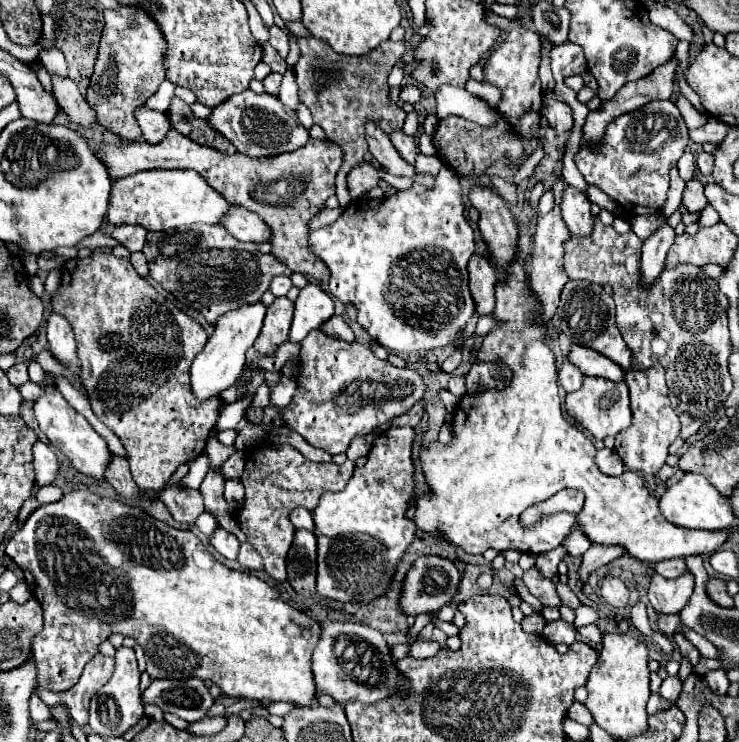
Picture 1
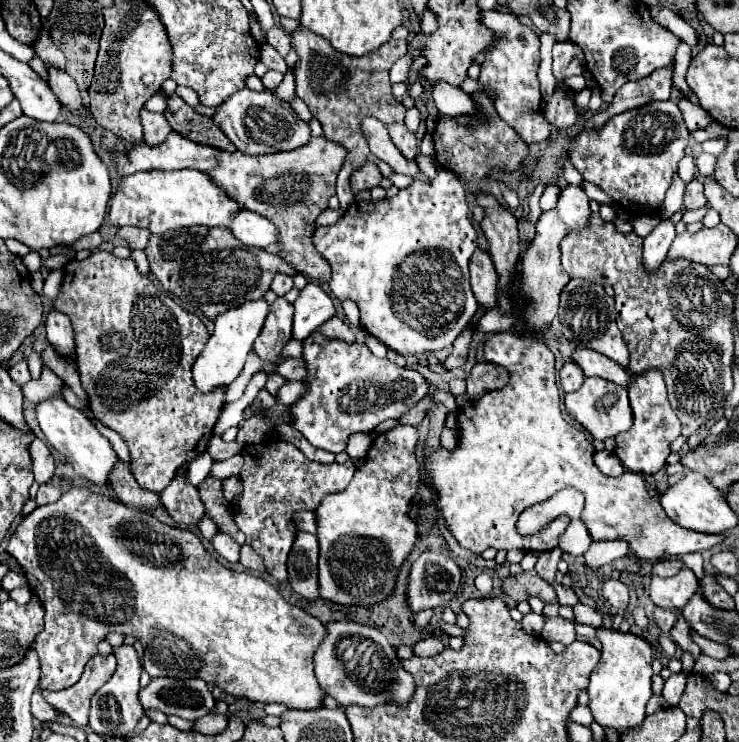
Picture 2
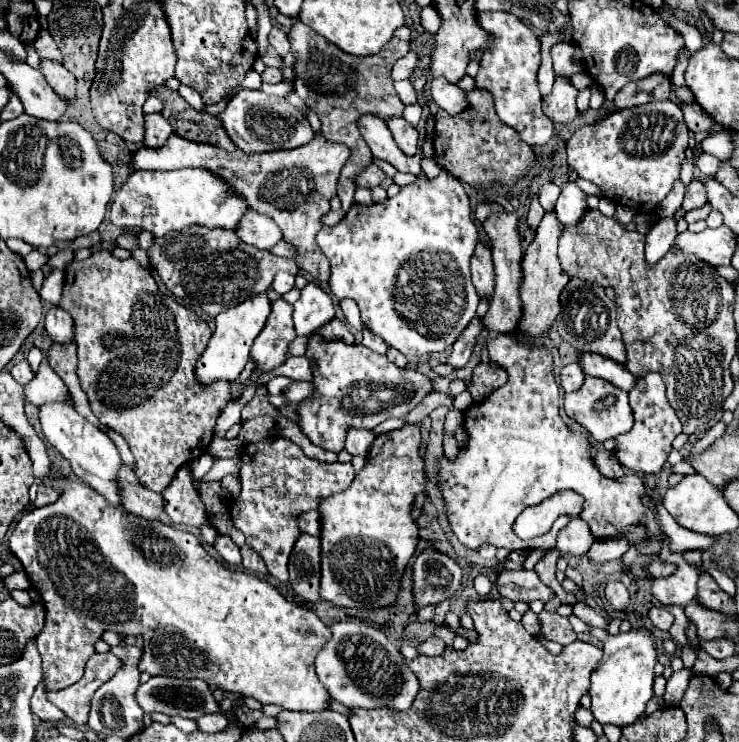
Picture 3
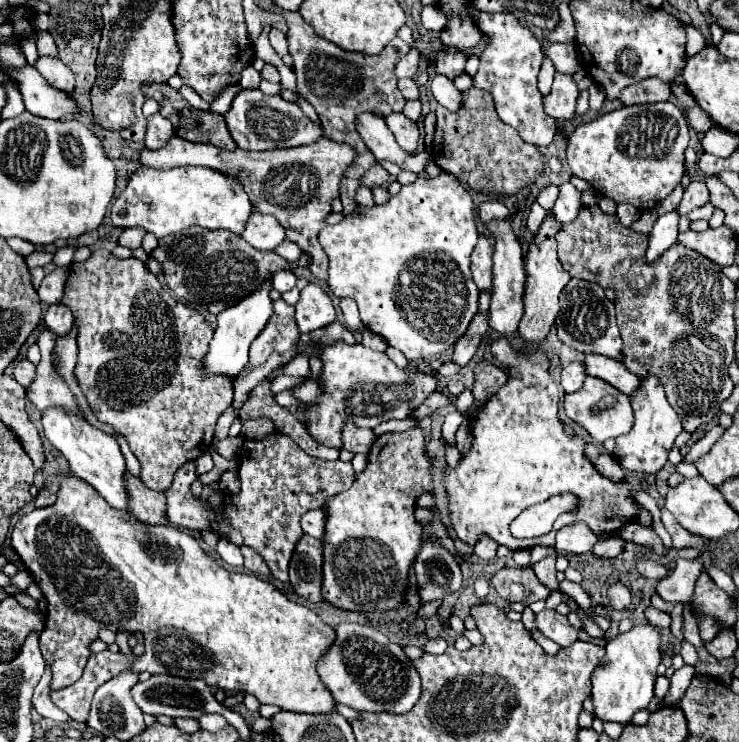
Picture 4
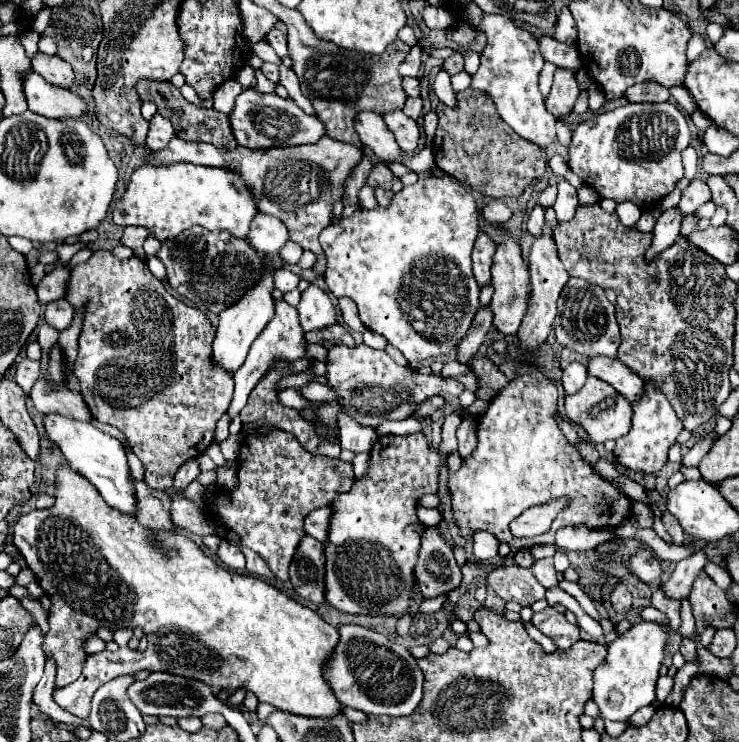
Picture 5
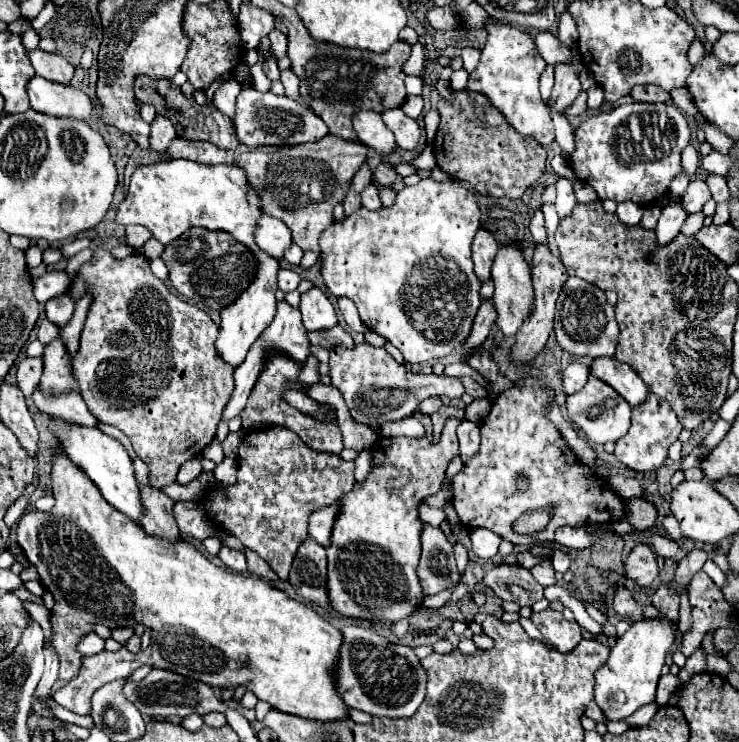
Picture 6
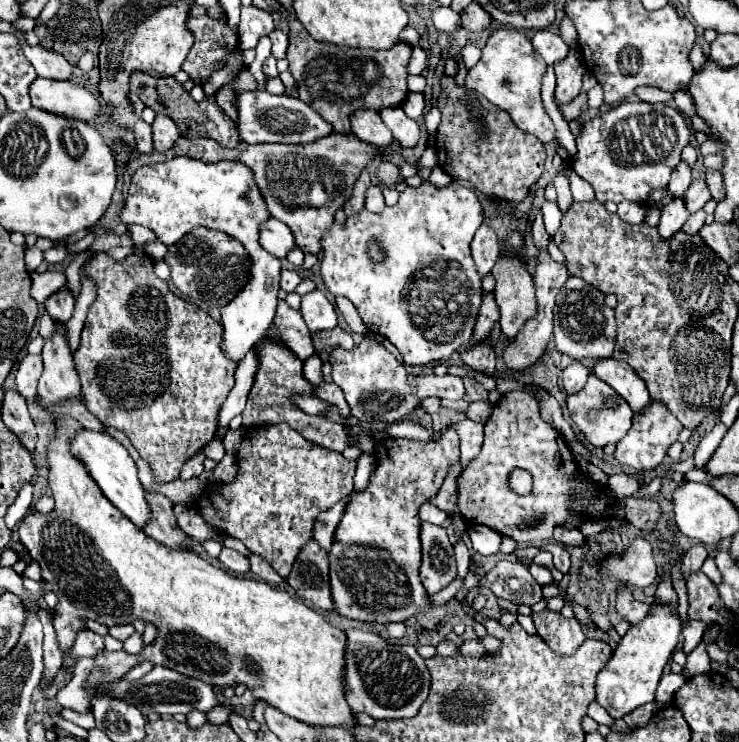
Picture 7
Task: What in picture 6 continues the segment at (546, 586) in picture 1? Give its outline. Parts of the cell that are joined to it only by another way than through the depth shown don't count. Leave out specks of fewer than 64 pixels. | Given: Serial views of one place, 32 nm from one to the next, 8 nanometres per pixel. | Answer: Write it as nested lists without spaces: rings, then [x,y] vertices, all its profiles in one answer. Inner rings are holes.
[[[500,562],[484,574],[482,584],[488,586],[498,598],[512,600],[520,606],[532,606],[542,598],[542,586],[534,580],[530,570],[520,564]]]

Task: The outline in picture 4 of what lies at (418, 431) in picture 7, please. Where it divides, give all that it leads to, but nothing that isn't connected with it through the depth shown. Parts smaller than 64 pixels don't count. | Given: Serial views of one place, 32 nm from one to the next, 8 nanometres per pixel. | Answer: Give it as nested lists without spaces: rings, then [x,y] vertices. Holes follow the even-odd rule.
[[[404,418],[404,420],[386,420],[384,424],[376,426],[374,432],[376,436],[382,436],[382,434],[388,434],[388,432],[406,432],[406,430],[412,430],[416,428],[418,422],[414,418]]]

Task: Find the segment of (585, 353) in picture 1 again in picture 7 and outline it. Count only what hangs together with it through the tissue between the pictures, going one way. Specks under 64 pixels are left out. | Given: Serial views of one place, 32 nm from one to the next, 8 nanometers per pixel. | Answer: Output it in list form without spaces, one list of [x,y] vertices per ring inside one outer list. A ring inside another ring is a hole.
[[[604,358],[594,366],[594,374],[604,380],[608,386],[612,386],[628,404],[634,412],[642,414],[650,406],[650,394],[646,390],[644,380],[628,364],[616,362],[612,358]]]

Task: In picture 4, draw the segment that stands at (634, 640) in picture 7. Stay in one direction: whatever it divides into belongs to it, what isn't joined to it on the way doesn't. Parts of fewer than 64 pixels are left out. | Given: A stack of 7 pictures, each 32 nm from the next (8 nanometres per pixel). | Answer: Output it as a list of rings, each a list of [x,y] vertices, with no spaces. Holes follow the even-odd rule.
[[[652,624],[634,626],[630,632],[618,634],[616,638],[606,642],[606,656],[592,674],[592,702],[596,706],[596,718],[600,718],[602,722],[628,724],[638,710],[642,710],[650,704],[650,700],[654,698],[654,682],[658,676],[656,668],[662,662],[660,650],[662,650],[662,632],[660,632],[660,628],[656,628]]]

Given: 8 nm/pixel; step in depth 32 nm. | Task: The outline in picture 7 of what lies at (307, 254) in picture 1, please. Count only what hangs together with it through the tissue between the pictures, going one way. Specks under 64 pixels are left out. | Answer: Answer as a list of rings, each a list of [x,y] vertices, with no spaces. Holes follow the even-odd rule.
[[[352,132],[350,134],[330,134],[316,142],[308,144],[246,144],[240,142],[236,148],[224,148],[216,144],[212,138],[188,138],[182,136],[174,144],[174,152],[178,156],[192,156],[204,162],[220,162],[220,160],[236,160],[248,164],[252,168],[258,188],[264,192],[264,200],[268,200],[268,210],[276,220],[282,220],[296,238],[296,246],[304,254],[318,254],[322,250],[322,236],[332,228],[334,214],[344,202],[352,196],[356,176],[374,160],[376,156],[386,156],[398,152],[402,146],[394,140],[388,146],[374,146],[368,142],[360,142]]]

